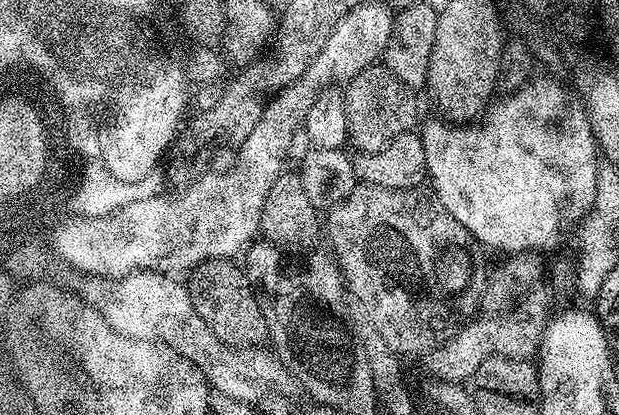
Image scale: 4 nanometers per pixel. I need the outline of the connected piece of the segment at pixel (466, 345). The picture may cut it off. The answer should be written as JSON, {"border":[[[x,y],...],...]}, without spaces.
{"border":[[[540,286],[529,293],[518,306],[512,308],[509,312],[502,314],[487,314],[480,318],[472,319],[470,322],[463,325],[456,332],[452,340],[446,340],[442,346],[430,353],[432,377],[435,380],[447,380],[451,384],[463,384],[470,381],[475,375],[477,366],[481,366],[481,362],[488,360],[490,356],[504,356],[505,358],[517,358],[518,360],[531,360],[538,353],[539,344],[542,342],[543,333],[547,331],[547,321],[553,315],[553,295],[550,287]]]}

